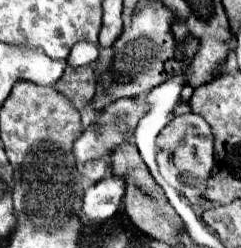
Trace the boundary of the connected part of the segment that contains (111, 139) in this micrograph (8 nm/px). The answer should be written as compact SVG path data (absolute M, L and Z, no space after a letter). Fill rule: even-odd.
M118 99L108 105L96 119L94 125L84 129L80 139L74 141L72 153L78 163L98 159L114 151L128 133L136 127L136 121L144 115L146 103L134 99Z

